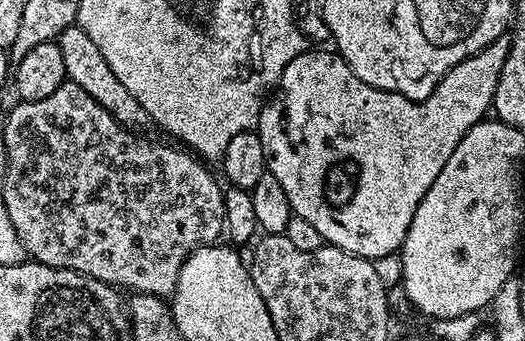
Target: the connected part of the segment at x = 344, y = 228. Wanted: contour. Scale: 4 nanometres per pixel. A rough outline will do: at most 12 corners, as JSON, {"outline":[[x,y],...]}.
{"outline":[[509,38],[412,102],[329,48],[295,56],[255,133],[326,243],[396,255]]}

